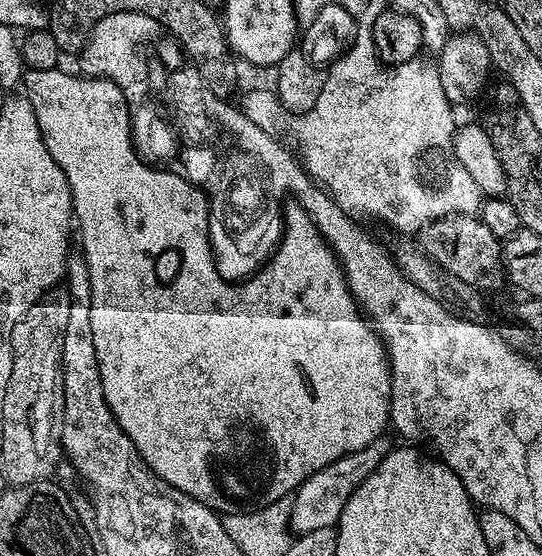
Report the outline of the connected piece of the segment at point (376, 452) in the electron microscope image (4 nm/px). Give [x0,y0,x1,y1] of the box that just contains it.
[291,433,394,535]

